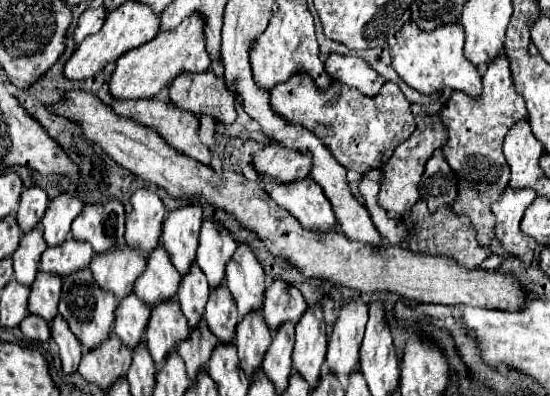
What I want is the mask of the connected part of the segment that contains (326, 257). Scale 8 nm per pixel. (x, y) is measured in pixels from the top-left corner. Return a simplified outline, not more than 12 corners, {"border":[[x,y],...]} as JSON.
{"border":[[70,90],[48,110],[170,196],[234,212],[306,276],[424,304],[520,310],[512,274],[314,234],[262,182],[214,172]]}

